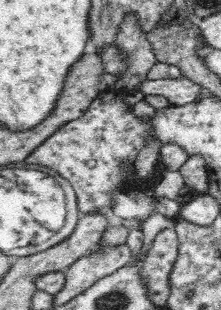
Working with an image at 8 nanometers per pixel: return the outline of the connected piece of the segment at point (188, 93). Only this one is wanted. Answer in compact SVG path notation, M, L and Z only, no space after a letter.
M181 76L178 79L144 80L138 86L144 96L161 95L168 100L170 106L184 107L198 100L203 92L199 85Z

